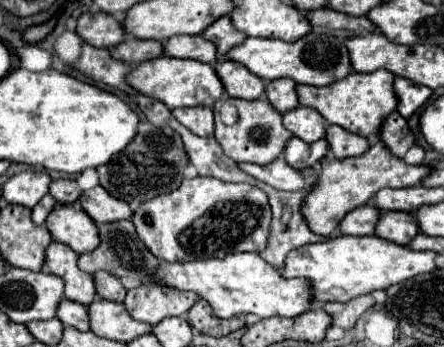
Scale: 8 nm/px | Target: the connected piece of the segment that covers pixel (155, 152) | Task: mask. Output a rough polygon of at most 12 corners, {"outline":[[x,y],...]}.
{"outline":[[171,129],[137,135],[99,185],[137,209],[183,181],[187,153]]}

